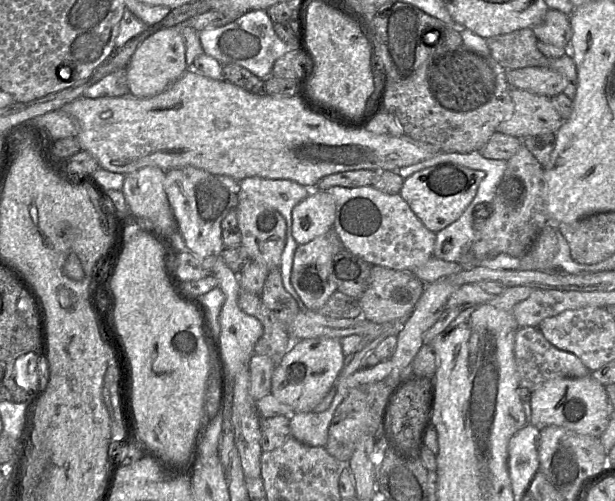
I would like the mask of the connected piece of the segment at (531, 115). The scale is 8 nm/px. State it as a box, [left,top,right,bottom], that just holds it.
[497,89,561,139]

